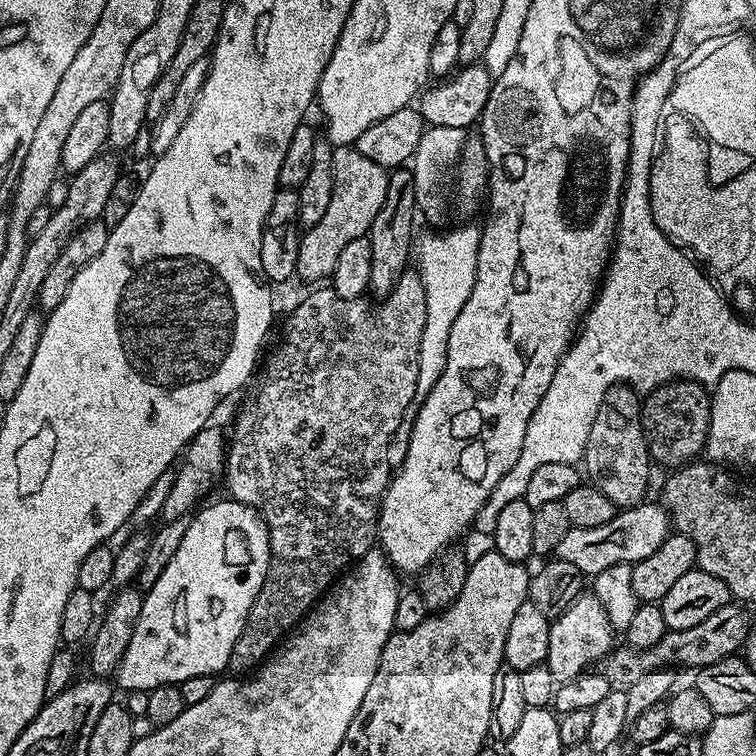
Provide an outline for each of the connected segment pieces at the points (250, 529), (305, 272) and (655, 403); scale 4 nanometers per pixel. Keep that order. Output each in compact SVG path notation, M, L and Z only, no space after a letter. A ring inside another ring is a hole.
M231 498L223 499L209 508L201 507L189 519L186 535L166 570L162 570L162 578L144 593L134 638L130 638L130 646L126 646L126 654L122 654L122 662L114 673L114 680L124 690L148 692L167 684L178 686L186 682L186 678L194 678L196 672L216 674L219 668L227 665L228 649L234 646L236 634L246 626L250 606L254 606L254 598L258 598L258 590L268 573L270 546L268 527L255 510Z
M336 146L332 149L332 169L334 170L334 194L330 197L330 206L326 209L326 214L318 222L318 226L307 229L300 237L300 245L298 246L298 266L296 267L296 276L304 280L320 280L316 282L324 282L329 279L334 270L338 258L342 254L344 247L350 242L354 242L354 238L362 238L367 236L370 226L374 222L374 218L378 218L378 210L382 210L382 202L386 198L386 186L388 185L388 172L382 166L378 166L378 162L370 162L370 158L364 157L360 151L354 146Z
M677 378L661 384L642 400L642 427L653 461L683 466L705 451L712 417L712 397L705 385L691 378Z

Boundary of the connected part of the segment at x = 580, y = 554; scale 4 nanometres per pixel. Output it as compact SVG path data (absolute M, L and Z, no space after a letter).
M645 502L635 504L632 508L617 511L616 517L606 526L590 526L589 528L569 527L566 538L558 542L554 556L562 562L571 562L585 577L596 576L609 566L619 564L637 564L642 558L650 558L658 546L670 535L670 521L663 503Z

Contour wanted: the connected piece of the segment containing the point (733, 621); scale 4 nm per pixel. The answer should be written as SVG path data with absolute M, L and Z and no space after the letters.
M730 602L722 606L722 610L714 610L714 614L710 614L710 618L703 622L698 622L698 626L690 626L690 630L667 632L662 642L658 642L658 646L650 646L646 650L627 646L613 647L612 651L600 660L598 671L613 686L627 686L659 668L699 670L727 656L735 656L743 649L750 627L748 616L743 610L745 611L739 603Z

